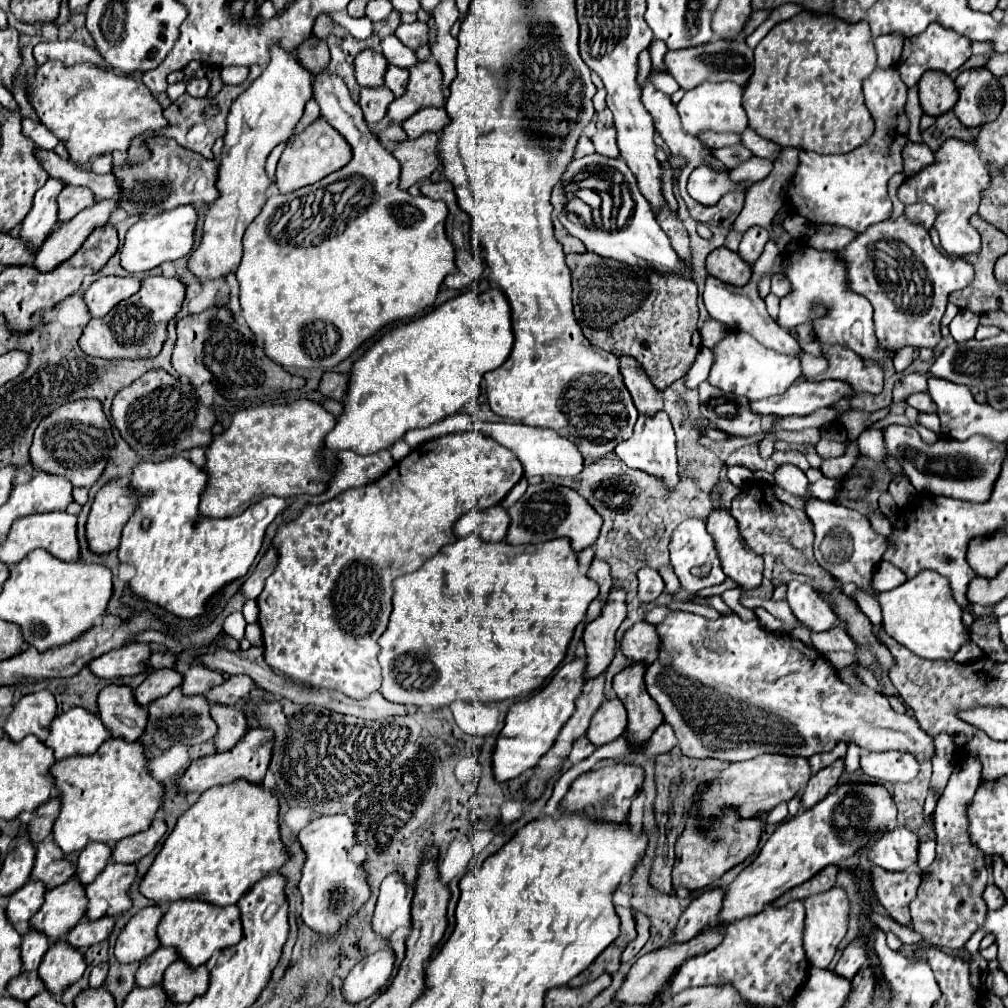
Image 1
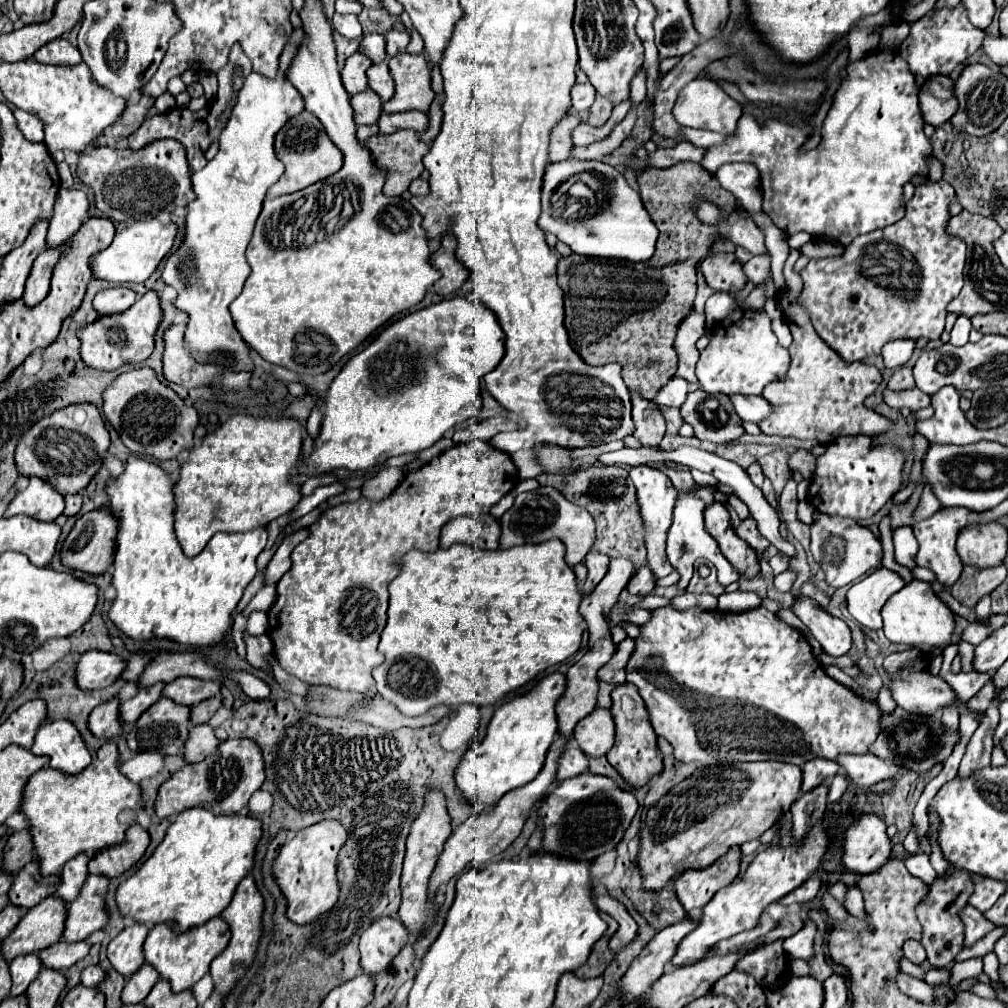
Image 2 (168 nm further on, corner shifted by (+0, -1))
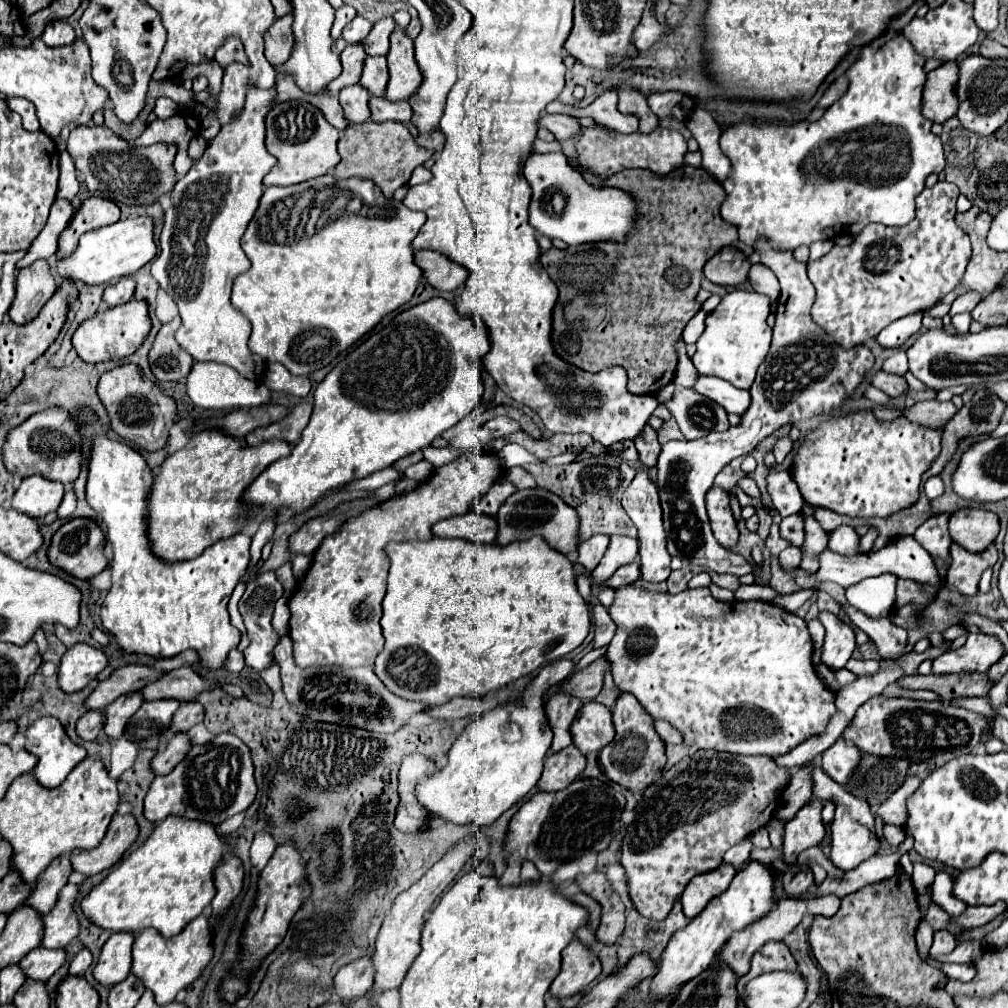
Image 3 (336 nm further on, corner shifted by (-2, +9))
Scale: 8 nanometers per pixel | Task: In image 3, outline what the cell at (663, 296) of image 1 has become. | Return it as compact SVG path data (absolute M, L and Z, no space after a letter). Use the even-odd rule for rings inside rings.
M623 169L611 177L607 177L601 187L615 187L629 193L637 201L637 225L629 231L623 243L615 241L599 241L599 243L583 243L567 249L549 249L541 253L539 261L553 279L559 289L559 307L557 319L553 319L551 341L555 347L555 355L563 361L573 363L583 371L603 371L607 367L623 367L627 371L627 389L635 395L655 395L653 389L663 389L675 377L677 367L677 341L689 319L701 309L695 301L701 279L703 265L725 245L737 241L737 227L729 225L721 219L719 207L725 199L725 191L717 179L709 173L703 173L703 179L697 177L677 177L675 173L667 177L659 177L645 169ZM575 295L589 295L595 299L605 299L605 307L609 311L609 319L603 325L603 331L585 331L583 325L573 323L565 325L563 319L563 303L571 301Z

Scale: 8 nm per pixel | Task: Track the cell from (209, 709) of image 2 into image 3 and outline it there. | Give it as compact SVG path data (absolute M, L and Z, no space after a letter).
M181 703L179 711L175 711L175 715L173 715L171 731L173 733L185 733L201 721L203 721L203 707L199 703Z

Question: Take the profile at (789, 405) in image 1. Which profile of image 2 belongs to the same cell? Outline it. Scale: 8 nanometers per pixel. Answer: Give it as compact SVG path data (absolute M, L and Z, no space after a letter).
M737 395L731 397L737 415L741 417L741 421L751 421L751 423L759 423L765 417L769 417L769 413L773 413L773 405L769 405L769 401L765 401L765 397L757 395L757 397L745 397L745 395Z

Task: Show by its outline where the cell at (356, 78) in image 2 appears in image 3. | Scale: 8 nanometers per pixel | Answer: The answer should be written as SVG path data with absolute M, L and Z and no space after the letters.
M347 45L339 59L341 59L341 75L335 77L331 83L329 83L329 93L333 91L333 95L337 95L343 87L347 85L355 85L359 81L359 75L363 71L363 61L365 61L365 53L363 53L363 47L361 45Z

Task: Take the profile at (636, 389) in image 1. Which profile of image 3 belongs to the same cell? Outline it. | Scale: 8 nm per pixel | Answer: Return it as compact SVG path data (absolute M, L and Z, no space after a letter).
M645 427L645 431L635 439L635 447L639 453L639 461L643 463L643 467L651 469L657 463L661 445L657 441L657 431L653 431L651 427Z

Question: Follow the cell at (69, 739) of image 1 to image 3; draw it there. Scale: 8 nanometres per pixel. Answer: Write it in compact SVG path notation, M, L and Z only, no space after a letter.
M41 717L41 719L37 719L35 723L31 723L31 725L27 727L25 737L27 737L27 741L25 741L25 751L29 751L31 755L35 755L35 757L39 759L37 765L35 765L35 769L33 769L33 775L35 775L37 783L39 783L41 787L45 787L45 789L55 789L55 787L59 787L59 785L65 781L65 777L73 771L73 767L75 767L77 763L81 763L81 761L85 759L85 755L87 755L83 747L75 745L75 743L67 737L63 725L61 725L57 719L53 719L53 717Z

